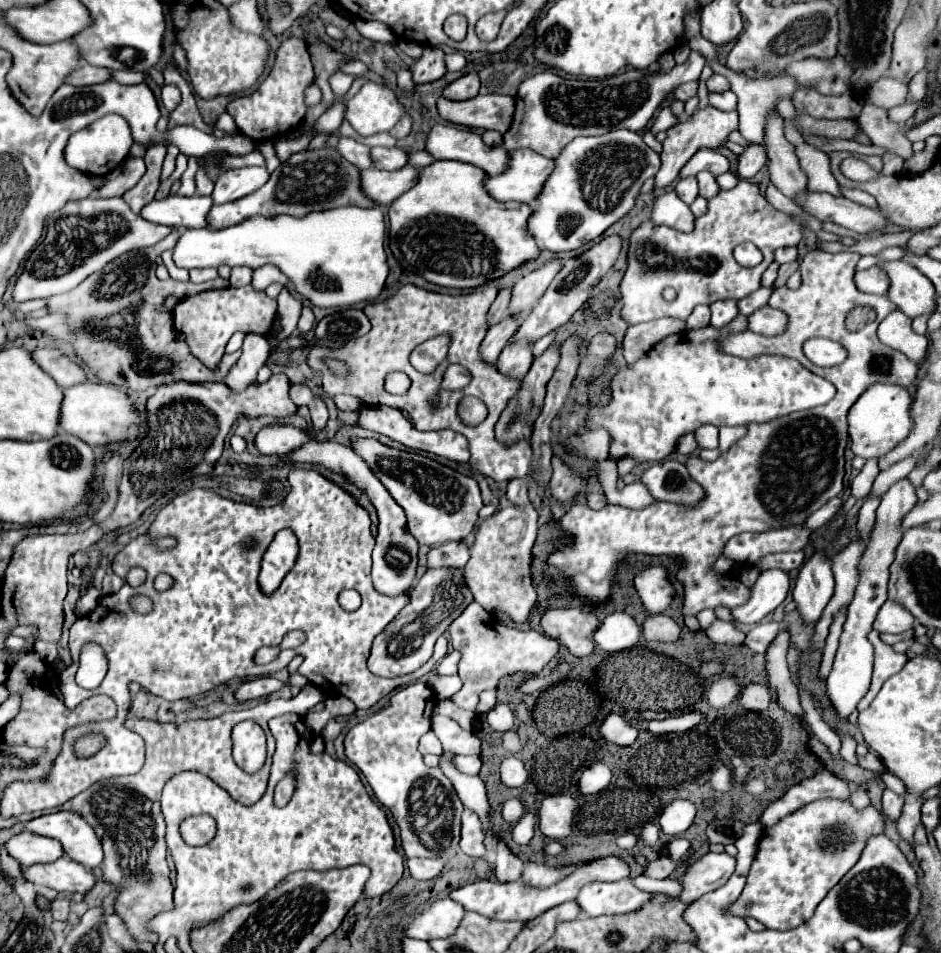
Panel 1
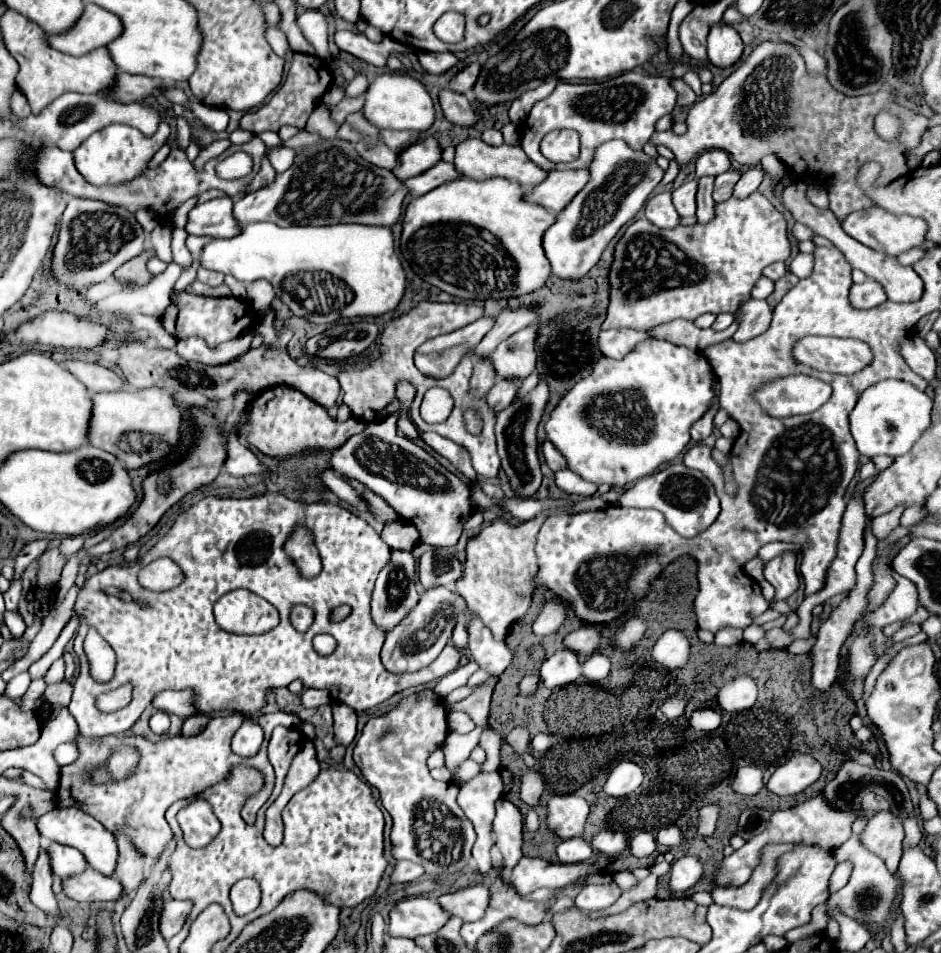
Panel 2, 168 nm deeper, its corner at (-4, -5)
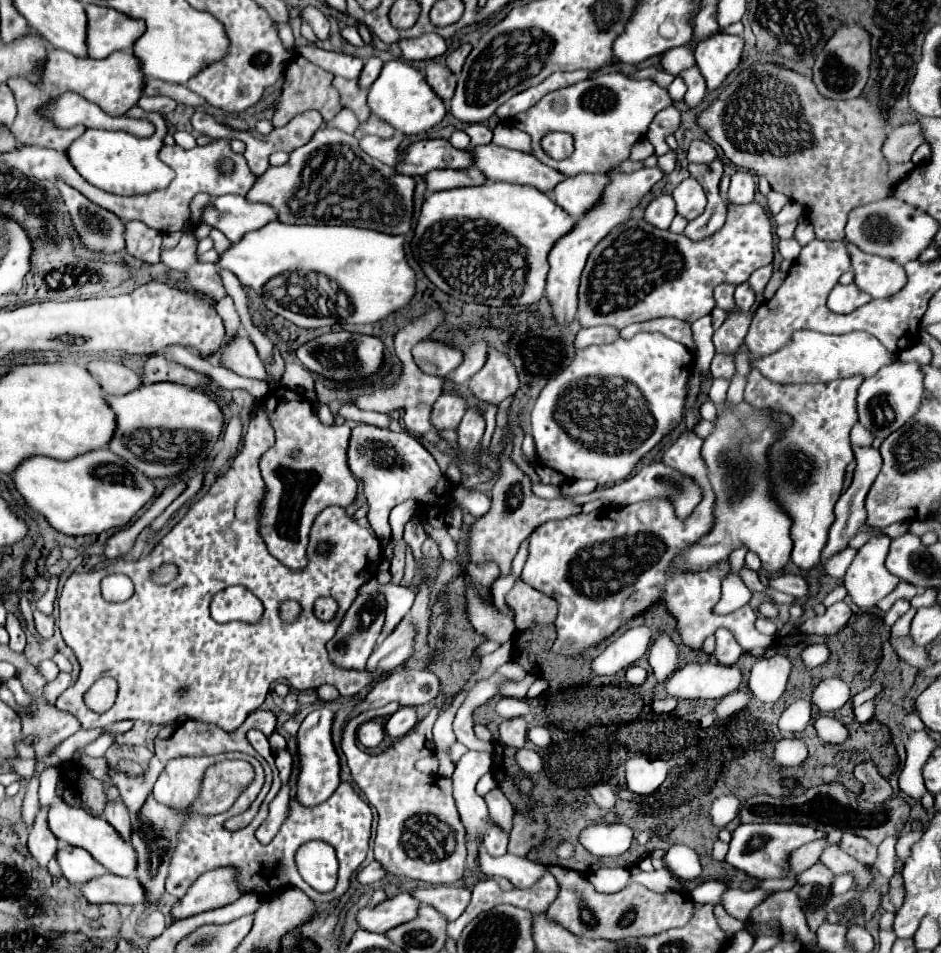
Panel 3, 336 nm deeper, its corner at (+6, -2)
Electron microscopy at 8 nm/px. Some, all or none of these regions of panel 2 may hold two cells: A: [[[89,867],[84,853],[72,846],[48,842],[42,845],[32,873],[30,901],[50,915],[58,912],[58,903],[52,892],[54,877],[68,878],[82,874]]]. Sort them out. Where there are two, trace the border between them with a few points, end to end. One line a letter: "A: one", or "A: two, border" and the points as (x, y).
A: two, border (46, 845), (50, 861), (53, 877)

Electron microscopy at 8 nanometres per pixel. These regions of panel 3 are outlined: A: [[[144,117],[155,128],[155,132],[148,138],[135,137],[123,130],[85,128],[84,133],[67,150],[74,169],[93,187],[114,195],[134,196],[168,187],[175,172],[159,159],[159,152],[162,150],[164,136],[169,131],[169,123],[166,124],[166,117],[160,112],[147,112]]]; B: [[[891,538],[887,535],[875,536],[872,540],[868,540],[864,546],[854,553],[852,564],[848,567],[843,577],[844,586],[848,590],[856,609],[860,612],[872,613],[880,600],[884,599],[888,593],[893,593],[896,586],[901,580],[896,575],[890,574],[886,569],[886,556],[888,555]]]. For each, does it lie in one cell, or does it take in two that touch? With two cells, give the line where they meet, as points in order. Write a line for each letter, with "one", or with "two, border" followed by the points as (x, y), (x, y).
A: one
B: one

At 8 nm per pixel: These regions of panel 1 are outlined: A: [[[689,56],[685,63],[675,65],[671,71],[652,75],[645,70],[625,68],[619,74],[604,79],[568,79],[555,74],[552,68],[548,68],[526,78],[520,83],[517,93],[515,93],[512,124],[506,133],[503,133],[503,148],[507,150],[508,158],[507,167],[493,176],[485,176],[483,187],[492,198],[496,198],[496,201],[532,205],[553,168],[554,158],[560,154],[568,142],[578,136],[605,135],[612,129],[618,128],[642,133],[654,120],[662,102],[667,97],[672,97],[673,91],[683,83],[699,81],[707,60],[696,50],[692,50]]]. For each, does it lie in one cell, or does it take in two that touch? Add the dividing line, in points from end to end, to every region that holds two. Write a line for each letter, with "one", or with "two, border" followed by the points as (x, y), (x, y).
A: two, border (507, 151), (520, 147), (531, 148), (540, 155), (553, 159)

